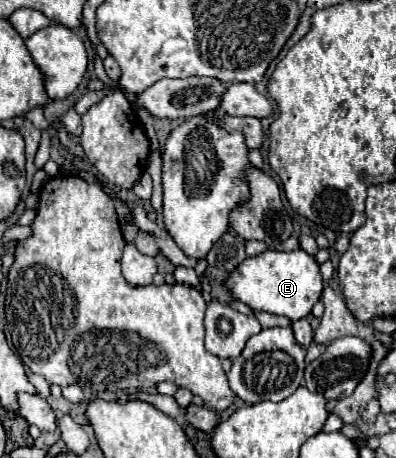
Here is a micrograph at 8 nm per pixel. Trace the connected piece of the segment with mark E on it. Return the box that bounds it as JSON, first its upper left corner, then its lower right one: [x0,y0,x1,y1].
[226,251,322,321]

